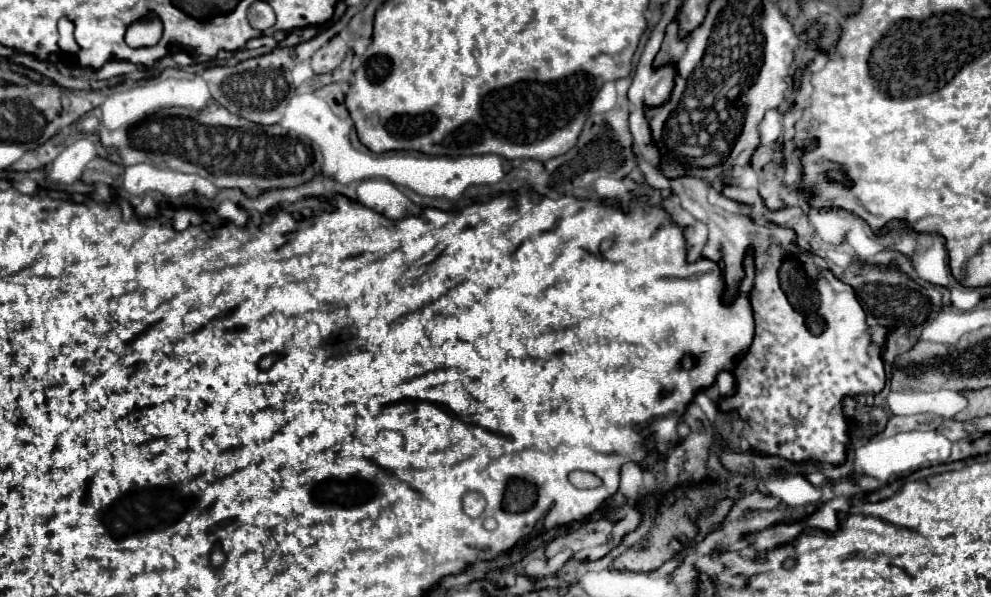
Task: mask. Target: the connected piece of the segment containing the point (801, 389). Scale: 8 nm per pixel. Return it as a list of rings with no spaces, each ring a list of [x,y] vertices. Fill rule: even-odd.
[[[679,176],[669,180],[669,188],[679,194],[687,212],[707,224],[709,240],[705,250],[717,248],[717,254],[723,256],[725,304],[731,304],[739,294],[739,278],[743,276],[743,260],[747,252],[751,250],[755,258],[757,276],[749,294],[755,316],[755,338],[749,350],[735,362],[735,394],[721,396],[717,384],[705,388],[703,392],[717,404],[719,412],[735,410],[739,414],[745,424],[741,436],[759,452],[779,454],[793,462],[845,462],[847,426],[841,412],[841,398],[873,396],[883,390],[885,370],[881,360],[881,342],[873,342],[873,336],[885,338],[885,328],[873,330],[875,334],[871,334],[853,288],[839,282],[829,270],[821,270],[817,276],[817,268],[807,266],[807,276],[817,280],[817,314],[825,324],[821,334],[813,334],[807,326],[807,316],[791,306],[781,288],[779,268],[783,264],[783,254],[781,250],[769,252],[773,228],[755,224],[743,214],[731,214],[719,206],[711,206],[707,202],[707,188],[701,178]]]

